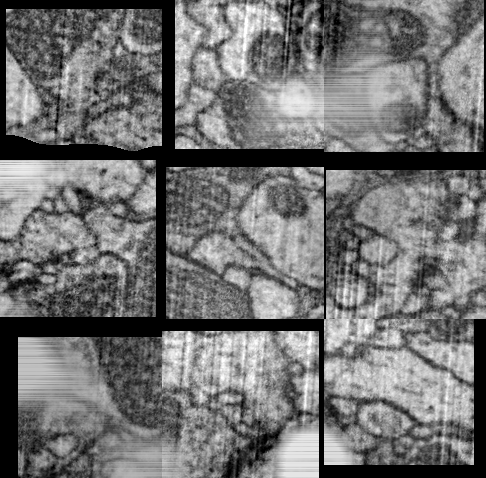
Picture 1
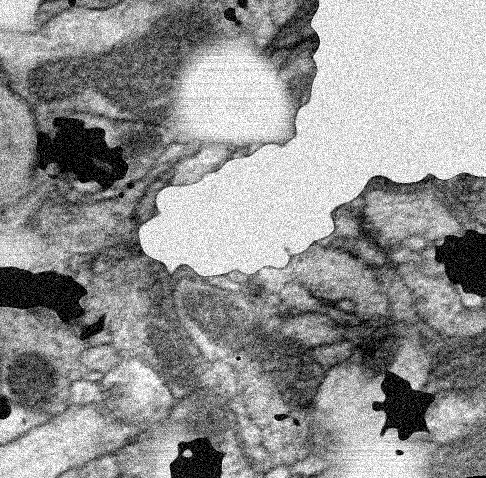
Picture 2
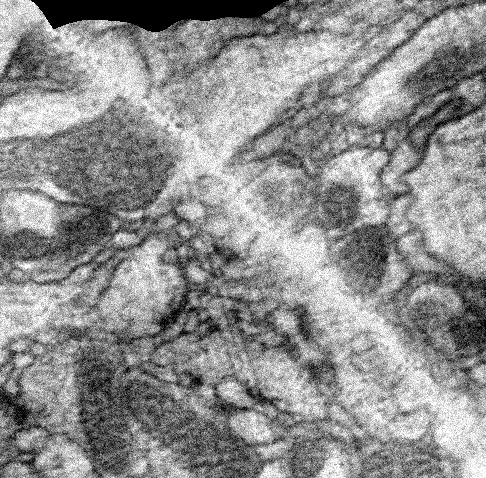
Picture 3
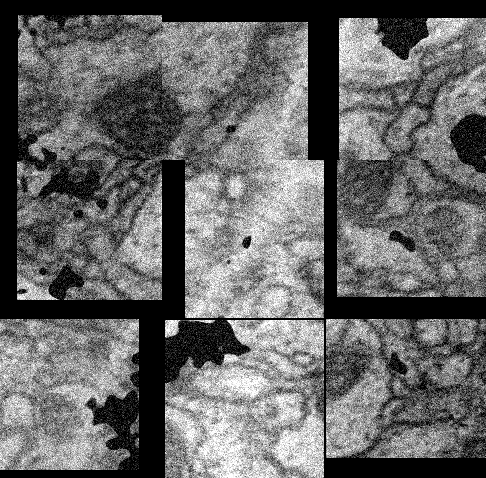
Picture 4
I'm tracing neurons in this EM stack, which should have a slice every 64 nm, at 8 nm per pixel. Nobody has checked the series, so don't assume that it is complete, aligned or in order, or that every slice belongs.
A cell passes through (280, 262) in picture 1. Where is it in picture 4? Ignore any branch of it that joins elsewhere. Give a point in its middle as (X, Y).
(338, 427)

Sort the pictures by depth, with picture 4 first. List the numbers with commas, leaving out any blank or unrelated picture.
4, 2, 3, 1

